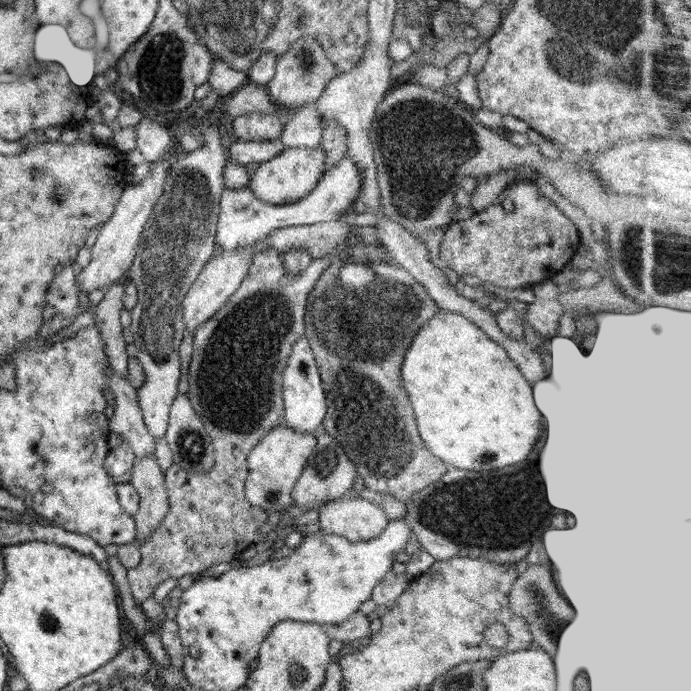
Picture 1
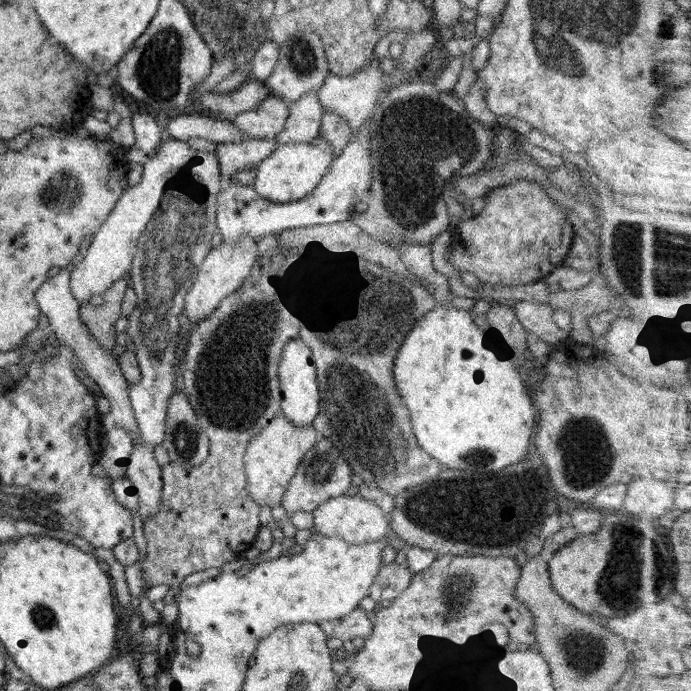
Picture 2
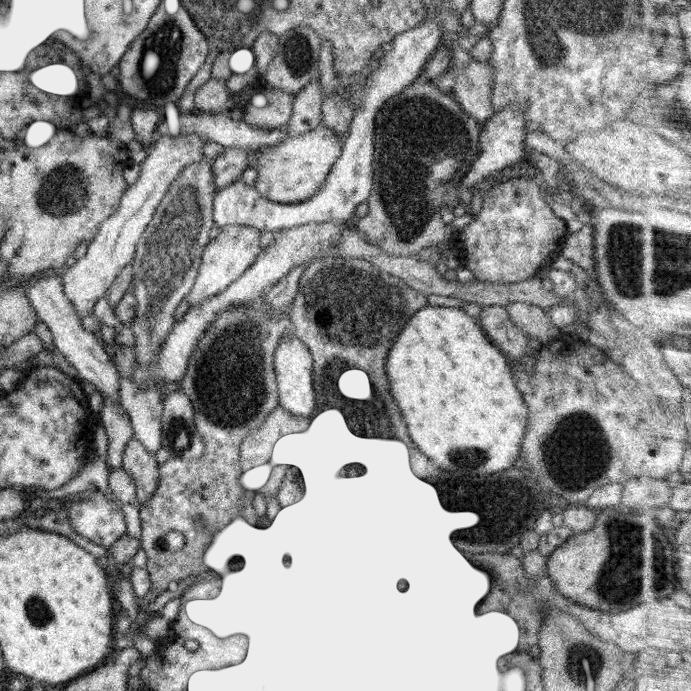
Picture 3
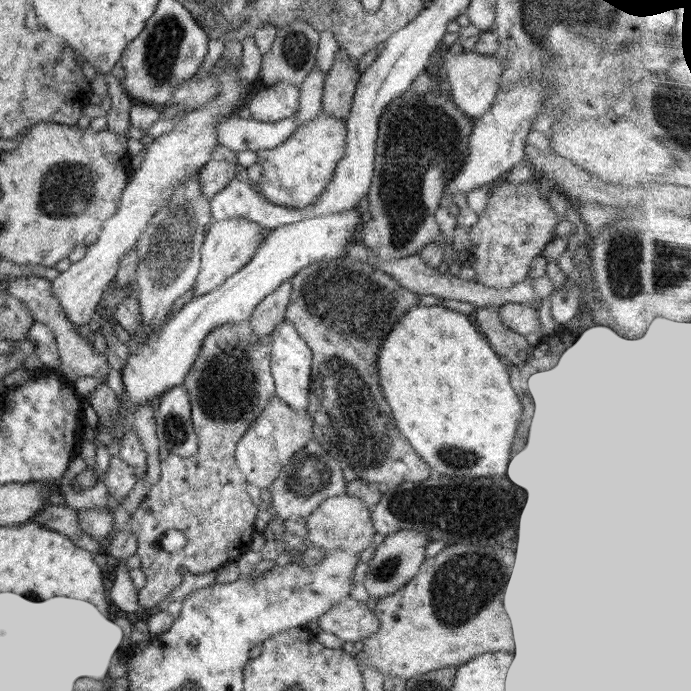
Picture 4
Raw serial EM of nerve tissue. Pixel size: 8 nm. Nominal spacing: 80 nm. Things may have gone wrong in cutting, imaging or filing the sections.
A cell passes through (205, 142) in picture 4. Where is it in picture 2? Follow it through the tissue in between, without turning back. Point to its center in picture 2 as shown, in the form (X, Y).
(111, 253)

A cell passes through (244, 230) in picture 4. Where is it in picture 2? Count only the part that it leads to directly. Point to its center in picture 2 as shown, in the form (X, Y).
(225, 269)

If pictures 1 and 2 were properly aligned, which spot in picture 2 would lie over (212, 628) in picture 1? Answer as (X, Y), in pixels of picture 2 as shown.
(212, 628)

